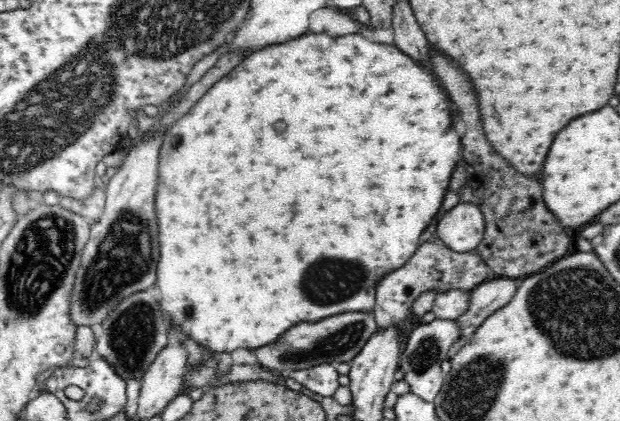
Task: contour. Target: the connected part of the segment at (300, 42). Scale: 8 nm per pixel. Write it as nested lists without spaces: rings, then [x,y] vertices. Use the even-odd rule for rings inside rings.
[[[308,31],[299,37],[284,41],[283,43],[271,44],[265,48],[259,48],[246,55],[246,58],[237,64],[225,77],[216,81],[207,92],[198,99],[193,108],[172,125],[170,131],[165,135],[163,147],[161,147],[161,158],[159,167],[159,181],[157,181],[157,195],[155,197],[155,208],[157,208],[157,221],[159,231],[161,231],[161,255],[157,265],[157,281],[162,294],[162,309],[165,317],[173,317],[184,329],[194,337],[203,349],[215,352],[230,352],[244,347],[246,349],[261,347],[274,342],[287,331],[292,325],[302,321],[317,321],[326,317],[338,316],[340,313],[374,313],[376,305],[376,289],[379,281],[387,274],[403,267],[419,249],[421,243],[421,233],[429,227],[433,217],[443,205],[443,199],[449,191],[449,181],[457,165],[461,163],[461,151],[463,151],[463,141],[457,131],[453,129],[453,119],[455,119],[455,109],[449,93],[445,91],[443,83],[429,73],[421,63],[411,59],[407,53],[393,45],[369,41],[362,31],[353,35],[329,35],[329,32],[313,33]]]

